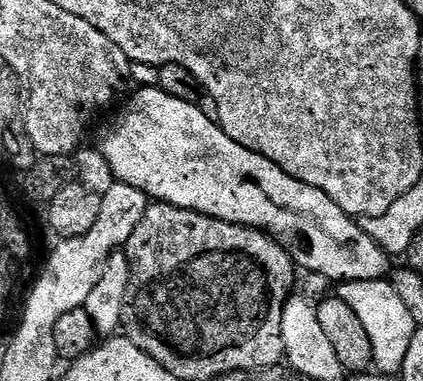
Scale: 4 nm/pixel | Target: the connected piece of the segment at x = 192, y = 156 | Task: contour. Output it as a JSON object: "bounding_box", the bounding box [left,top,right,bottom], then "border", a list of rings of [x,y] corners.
{"bounding_box":[98,87,389,281],"border":[[[140,87],[135,91],[136,94],[133,92],[123,102],[124,110],[113,119],[104,142],[98,145],[110,162],[117,181],[138,187],[138,191],[156,203],[205,213],[207,217],[217,217],[235,225],[248,225],[251,229],[263,229],[280,242],[301,270],[309,269],[328,281],[383,281],[389,276],[388,253],[382,251],[382,247],[366,235],[363,224],[342,211],[330,195],[286,175],[282,167],[242,147],[242,143],[234,143],[234,139],[230,139],[230,135],[226,135],[226,131],[222,131],[213,118],[202,115],[198,107],[182,103],[182,99],[174,99],[174,95],[166,95],[166,91],[158,87]]]}

